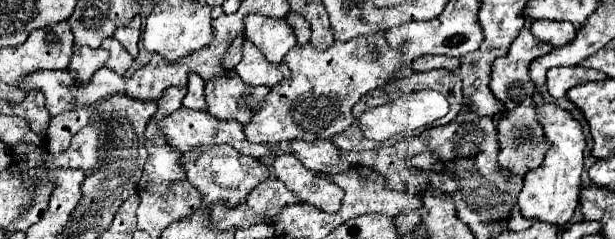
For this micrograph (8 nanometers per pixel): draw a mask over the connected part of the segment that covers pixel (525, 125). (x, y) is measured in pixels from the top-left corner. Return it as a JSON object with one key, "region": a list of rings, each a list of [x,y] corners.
{"region":[[[528,18],[524,28],[520,30],[518,38],[512,42],[510,50],[506,56],[500,56],[498,60],[494,60],[492,64],[492,72],[490,72],[490,90],[492,94],[502,102],[504,112],[498,120],[498,144],[500,144],[500,156],[498,156],[498,164],[516,172],[518,176],[526,176],[526,172],[538,168],[546,156],[546,152],[550,150],[550,144],[546,140],[546,136],[542,134],[542,124],[538,124],[538,116],[534,112],[534,84],[530,84],[530,62],[534,62],[538,56],[544,56],[546,52],[550,52],[552,44],[546,44],[542,40],[538,40],[536,36],[532,36],[530,32],[532,20]]]}

